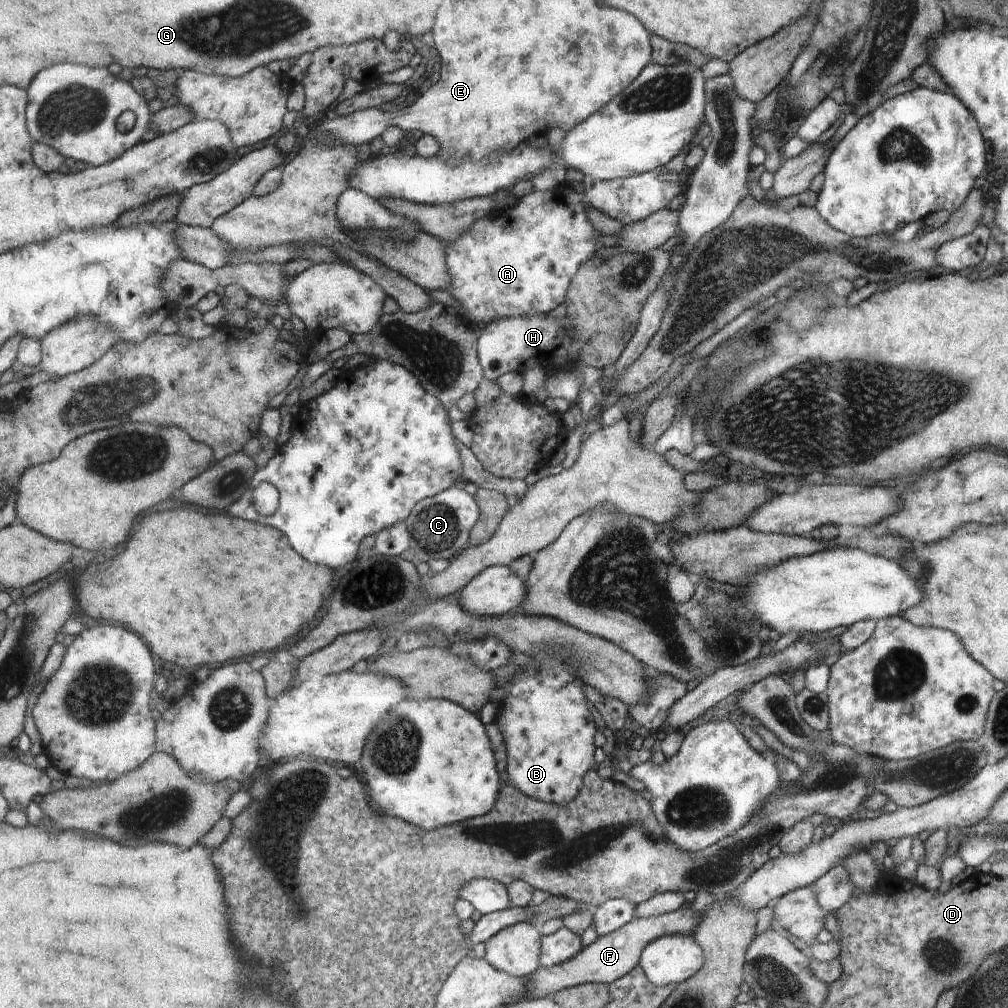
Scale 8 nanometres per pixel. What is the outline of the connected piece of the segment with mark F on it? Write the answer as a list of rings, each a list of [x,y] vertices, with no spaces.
[[[682,908],[657,917],[634,917],[632,921],[621,926],[613,933],[599,936],[591,945],[582,948],[570,961],[551,967],[540,966],[538,972],[531,976],[531,990],[522,999],[552,997],[562,989],[584,983],[604,983],[609,985],[621,976],[636,969],[640,964],[641,952],[649,942],[659,939],[660,936],[672,933],[692,933],[702,912],[692,913],[691,908]]]

